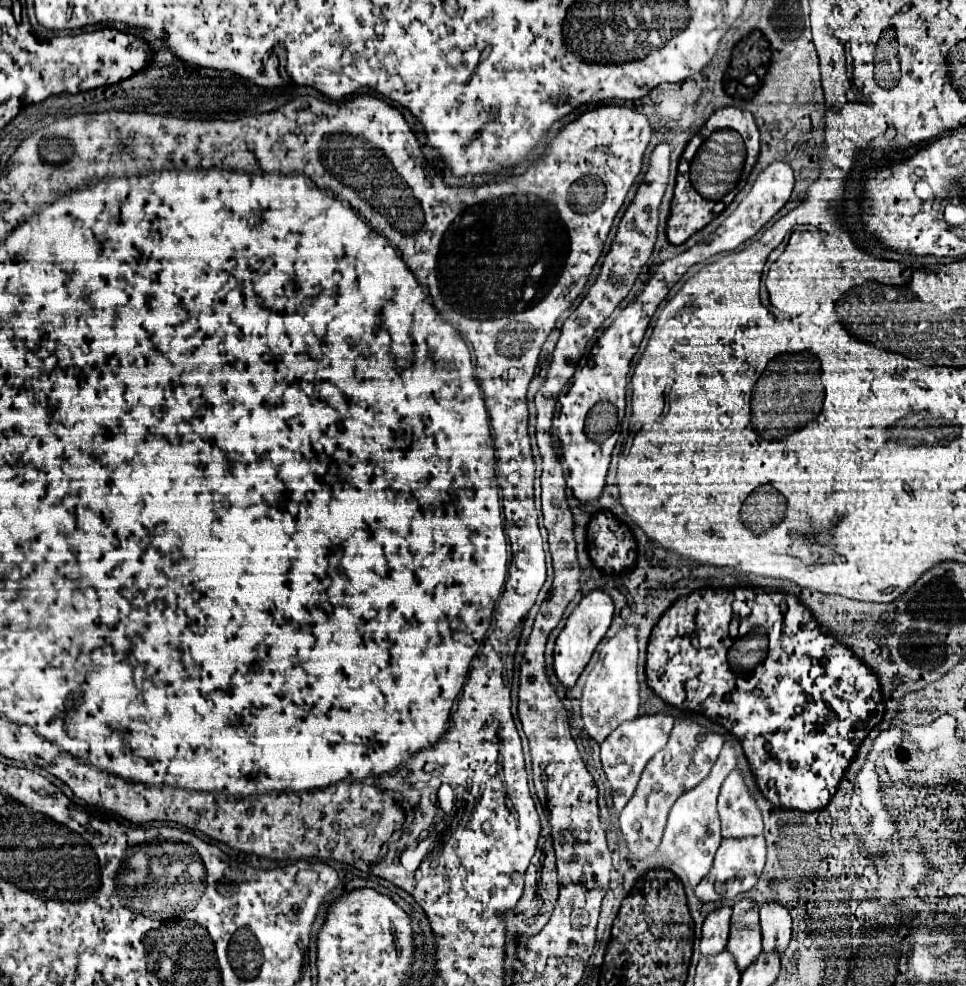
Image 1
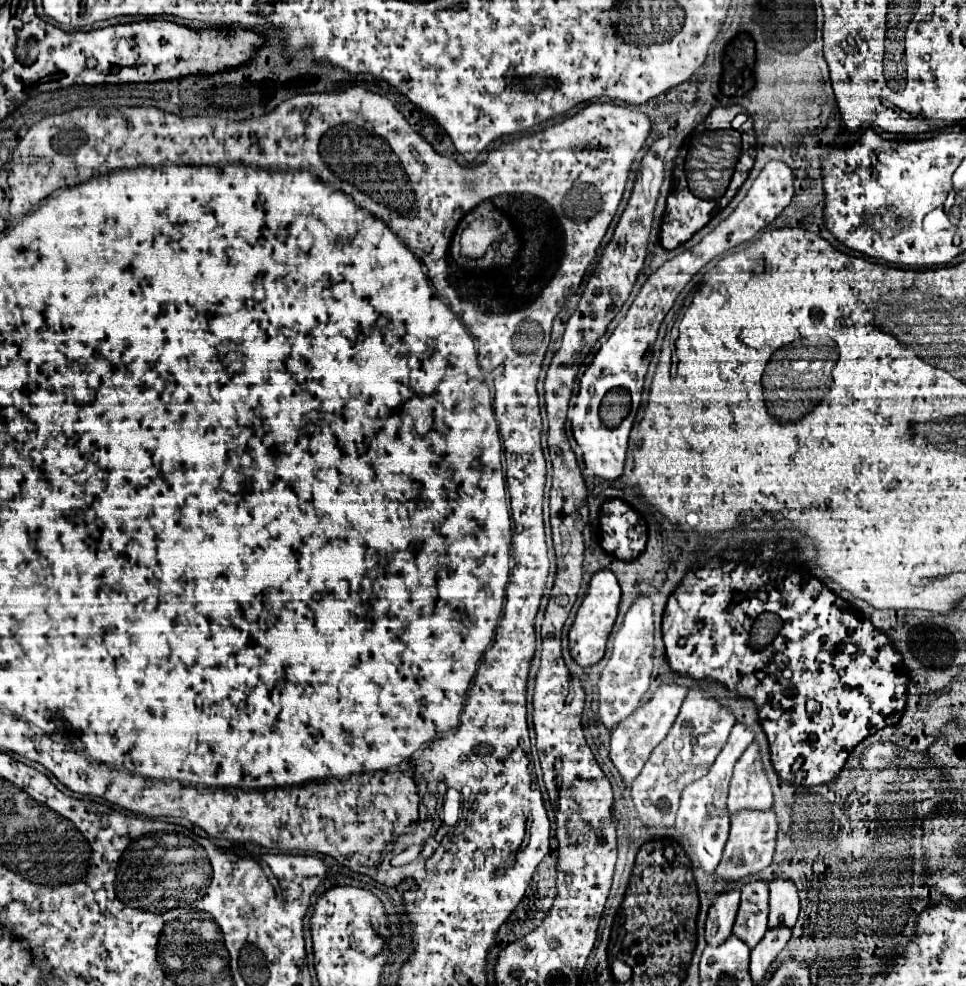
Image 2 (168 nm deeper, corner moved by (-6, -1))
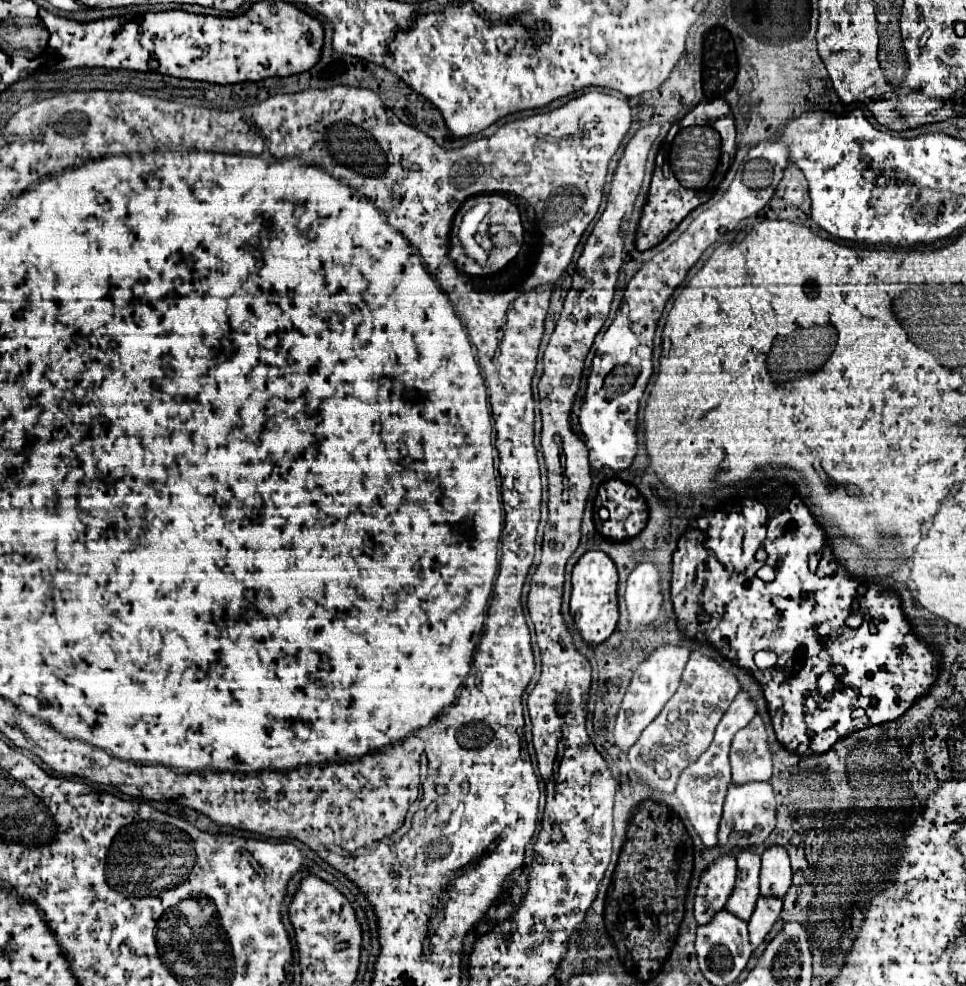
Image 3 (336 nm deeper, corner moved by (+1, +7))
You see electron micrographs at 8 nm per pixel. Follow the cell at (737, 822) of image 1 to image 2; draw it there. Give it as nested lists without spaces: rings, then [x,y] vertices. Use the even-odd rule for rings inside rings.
[[[756,741],[744,751],[734,767],[728,793],[728,813],[738,811],[770,811],[772,809],[772,789],[762,769],[762,759]]]

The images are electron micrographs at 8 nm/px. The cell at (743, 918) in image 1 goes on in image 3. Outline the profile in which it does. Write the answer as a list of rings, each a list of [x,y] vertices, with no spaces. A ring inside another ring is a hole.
[[[737,853],[737,883],[725,909],[745,921],[749,921],[749,917],[753,915],[753,905],[759,897],[759,865],[761,857],[757,853]]]

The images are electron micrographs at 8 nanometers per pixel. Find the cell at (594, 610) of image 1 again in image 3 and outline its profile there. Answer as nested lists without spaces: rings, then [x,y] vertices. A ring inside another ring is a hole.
[[[587,551],[573,567],[573,593],[571,593],[571,615],[587,643],[603,643],[617,627],[619,605],[617,605],[617,569],[609,555],[603,551]]]

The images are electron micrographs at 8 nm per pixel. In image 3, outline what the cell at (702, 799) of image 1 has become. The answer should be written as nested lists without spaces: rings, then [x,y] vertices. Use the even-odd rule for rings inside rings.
[[[741,689],[735,697],[735,701],[729,705],[727,713],[723,715],[721,723],[715,729],[715,739],[709,745],[709,749],[695,761],[691,763],[679,777],[677,781],[677,789],[675,795],[679,797],[679,801],[683,803],[689,821],[693,823],[695,831],[701,835],[701,841],[707,847],[715,847],[717,845],[717,829],[719,829],[719,821],[721,821],[721,807],[723,807],[723,799],[727,793],[727,787],[731,783],[731,767],[729,767],[729,745],[733,741],[733,733],[737,733],[737,729],[741,729],[741,725],[747,725],[757,713],[757,705],[753,695],[749,695],[745,689]]]

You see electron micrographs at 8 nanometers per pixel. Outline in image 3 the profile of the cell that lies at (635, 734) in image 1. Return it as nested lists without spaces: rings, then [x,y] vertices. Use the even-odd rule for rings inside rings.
[[[661,645],[647,659],[639,663],[625,691],[615,723],[615,743],[621,747],[621,751],[629,751],[629,747],[633,745],[633,741],[637,741],[641,731],[653,721],[653,717],[657,717],[657,713],[661,713],[665,701],[673,697],[681,681],[681,673],[687,657],[689,657],[689,649],[683,645]]]

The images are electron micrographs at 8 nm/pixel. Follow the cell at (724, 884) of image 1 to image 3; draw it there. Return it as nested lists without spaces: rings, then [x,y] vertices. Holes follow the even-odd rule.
[[[753,781],[743,785],[729,785],[725,805],[723,805],[723,819],[719,825],[719,843],[725,851],[731,849],[749,849],[761,845],[769,833],[775,829],[775,795],[769,781]]]

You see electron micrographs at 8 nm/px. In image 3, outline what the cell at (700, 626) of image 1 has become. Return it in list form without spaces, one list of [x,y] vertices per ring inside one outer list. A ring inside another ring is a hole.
[[[765,481],[755,491],[749,489],[743,493],[743,497],[749,497],[749,501],[743,501],[741,513],[705,513],[697,517],[677,541],[671,597],[679,629],[687,637],[713,643],[721,655],[743,669],[749,669],[747,663],[755,663],[753,655],[761,649],[777,653],[779,659],[775,667],[765,671],[755,669],[753,675],[765,691],[777,739],[793,753],[825,753],[837,739],[849,733],[901,717],[901,713],[927,695],[937,681],[941,655],[935,653],[929,643],[917,639],[901,609],[899,593],[891,587],[869,583],[869,609],[861,607],[861,581],[853,579],[847,569],[837,563],[827,549],[825,529],[785,481]],[[815,551],[823,551],[823,559],[817,571],[811,573],[807,559]],[[769,561],[775,569],[775,579],[761,581],[757,571],[769,565]],[[857,609],[863,613],[865,621],[859,629],[849,629],[845,619]],[[855,709],[865,709],[865,715],[851,717]]]

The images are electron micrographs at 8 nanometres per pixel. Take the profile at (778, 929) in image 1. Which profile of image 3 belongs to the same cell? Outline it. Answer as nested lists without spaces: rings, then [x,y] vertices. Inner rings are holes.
[[[769,845],[763,855],[761,865],[761,895],[763,897],[785,897],[791,887],[791,865],[789,853],[781,845]]]

